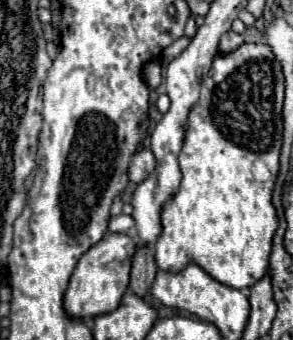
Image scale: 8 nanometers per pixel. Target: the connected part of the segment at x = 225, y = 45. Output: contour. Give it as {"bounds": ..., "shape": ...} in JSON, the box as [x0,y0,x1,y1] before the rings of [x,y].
{"bounds":[219,33,243,53],"shape":[[[225,33],[225,35],[221,37],[219,51],[221,51],[221,53],[233,51],[233,49],[237,49],[241,43],[243,43],[243,35],[241,35],[241,33]]]}

